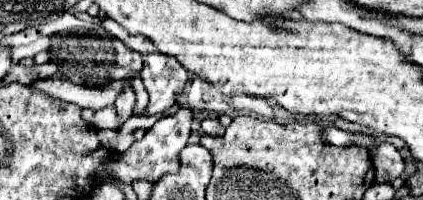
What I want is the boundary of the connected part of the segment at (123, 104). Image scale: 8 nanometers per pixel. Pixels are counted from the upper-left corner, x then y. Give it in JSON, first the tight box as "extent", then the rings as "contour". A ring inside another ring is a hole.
{"extent":[115,77,135,125],"contour":[[[131,77],[125,81],[125,89],[123,93],[117,97],[115,101],[115,109],[117,109],[117,119],[119,119],[119,125],[123,125],[131,113],[133,113],[133,107],[135,107],[135,91],[131,87]]]}

